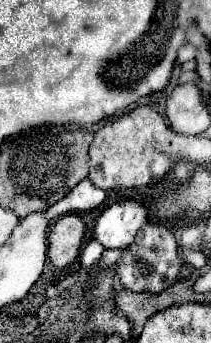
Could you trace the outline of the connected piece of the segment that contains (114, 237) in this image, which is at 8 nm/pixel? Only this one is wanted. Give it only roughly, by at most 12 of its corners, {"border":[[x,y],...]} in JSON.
{"border":[[135,199],[109,205],[93,237],[105,249],[129,247],[147,223]]}

